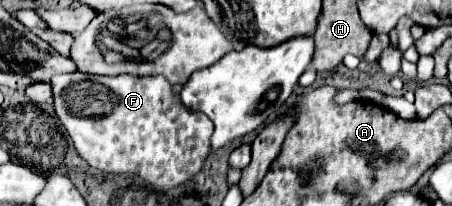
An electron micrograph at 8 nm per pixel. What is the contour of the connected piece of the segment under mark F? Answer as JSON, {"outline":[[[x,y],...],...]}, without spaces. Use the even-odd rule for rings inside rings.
{"outline":[[[75,71],[53,75],[49,83],[55,115],[93,169],[133,173],[159,189],[177,187],[201,169],[213,123],[205,115],[189,113],[161,75],[101,77]]]}

